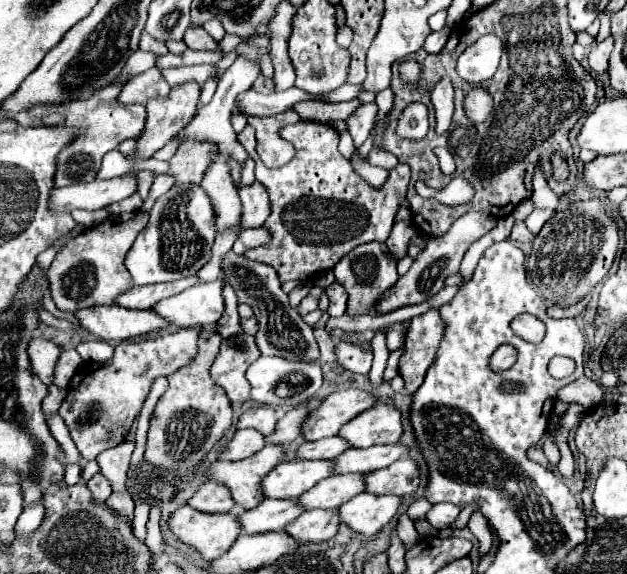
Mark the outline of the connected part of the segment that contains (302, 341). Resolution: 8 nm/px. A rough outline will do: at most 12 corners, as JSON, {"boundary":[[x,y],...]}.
{"boundary":[[228,251],[226,281],[258,317],[262,355],[318,361],[272,267]]}

